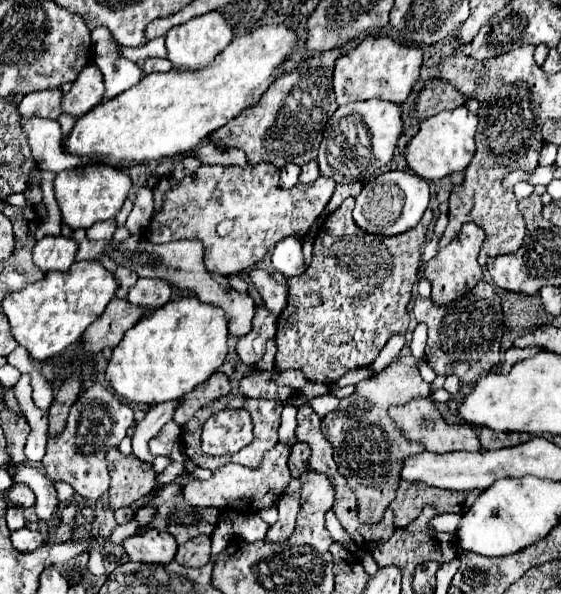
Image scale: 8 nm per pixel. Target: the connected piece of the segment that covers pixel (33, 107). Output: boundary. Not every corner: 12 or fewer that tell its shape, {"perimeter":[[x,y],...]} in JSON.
{"perimeter":[[40,90],[20,100],[22,118],[60,116],[62,90]]}

